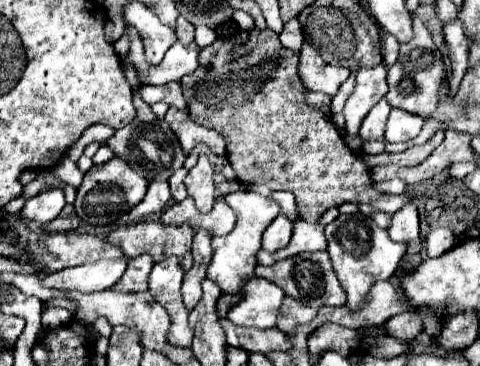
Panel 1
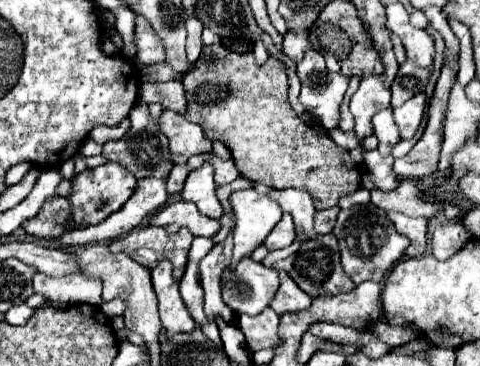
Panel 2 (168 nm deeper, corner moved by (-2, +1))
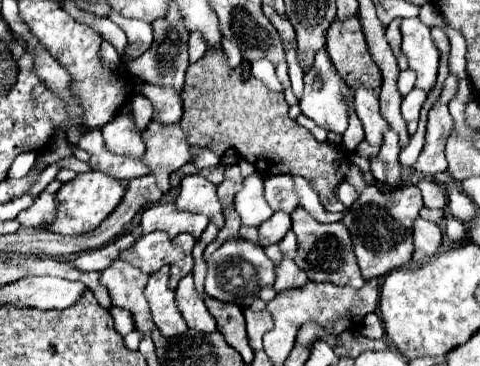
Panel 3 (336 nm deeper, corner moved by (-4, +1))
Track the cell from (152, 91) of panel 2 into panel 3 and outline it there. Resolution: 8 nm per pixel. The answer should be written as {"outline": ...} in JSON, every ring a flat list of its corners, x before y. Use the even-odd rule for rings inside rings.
{"outline":[[143,83,141,95,145,95,153,103,153,121,161,121,169,125,181,119,181,113,183,113,181,97,173,91,173,87,159,87,159,85]]}

